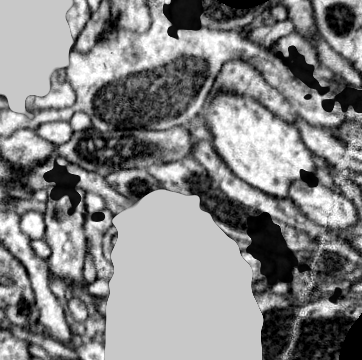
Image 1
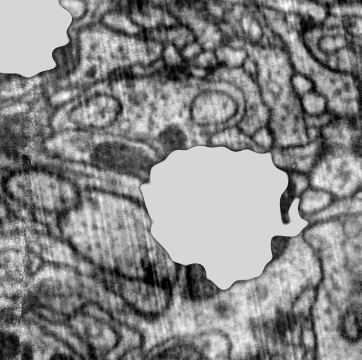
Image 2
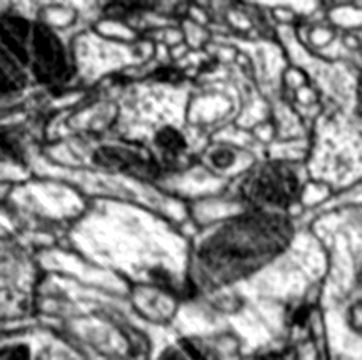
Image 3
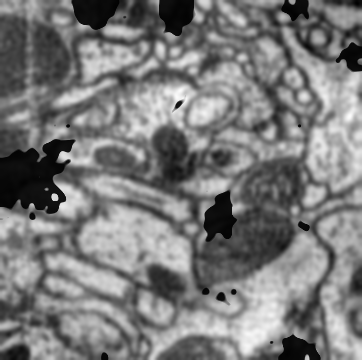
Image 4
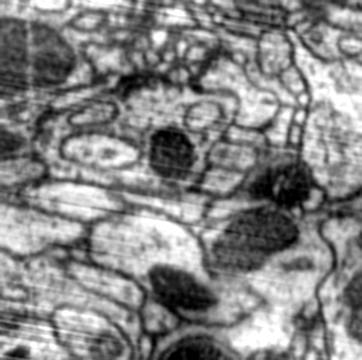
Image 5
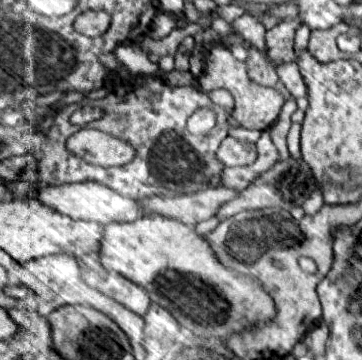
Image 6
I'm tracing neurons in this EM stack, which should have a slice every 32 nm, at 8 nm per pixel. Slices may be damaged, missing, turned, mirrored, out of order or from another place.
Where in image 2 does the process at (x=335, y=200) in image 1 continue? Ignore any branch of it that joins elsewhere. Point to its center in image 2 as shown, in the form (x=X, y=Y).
(x=37, y=188)

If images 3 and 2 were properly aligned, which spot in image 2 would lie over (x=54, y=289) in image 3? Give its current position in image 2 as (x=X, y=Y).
(x=47, y=281)

